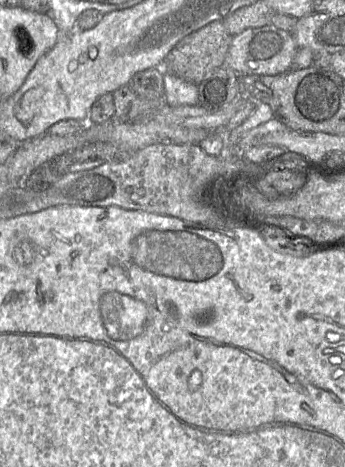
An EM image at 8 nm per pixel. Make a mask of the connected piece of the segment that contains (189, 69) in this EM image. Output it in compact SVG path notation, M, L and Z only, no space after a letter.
M210 22L180 40L168 53L162 69L185 81L199 84L208 74L224 65L231 40L232 36L227 32L223 22Z

